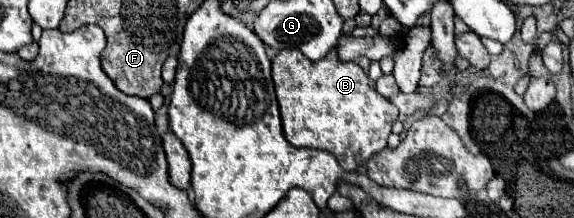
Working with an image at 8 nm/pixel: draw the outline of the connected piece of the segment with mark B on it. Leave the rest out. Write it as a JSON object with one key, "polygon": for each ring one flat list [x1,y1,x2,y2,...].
{"polygon":[[282,50,272,60,272,78,284,134,292,146,328,150,347,172,355,171,362,158,386,148,398,108,374,90,356,62,340,62,334,50,318,62,308,60,300,50]]}

